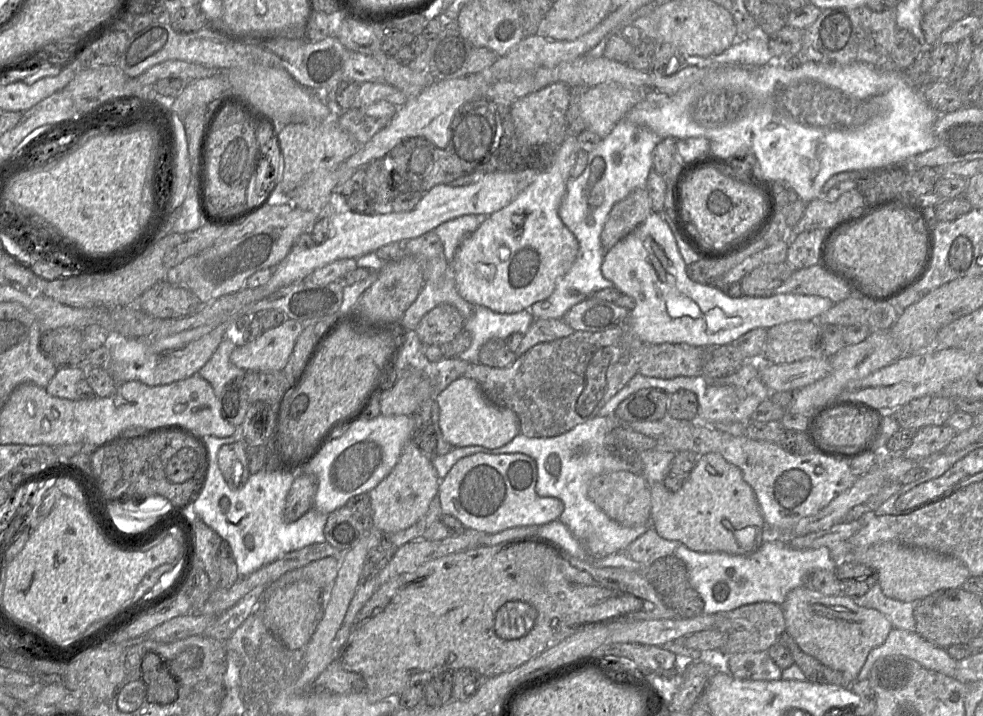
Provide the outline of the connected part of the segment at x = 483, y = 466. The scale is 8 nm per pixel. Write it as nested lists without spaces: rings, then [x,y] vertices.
[[[475,453],[457,461],[448,474],[440,480],[438,497],[443,514],[458,519],[468,530],[493,534],[521,526],[543,526],[558,520],[564,510],[558,498],[542,497],[536,492],[537,465],[533,458],[522,453]]]

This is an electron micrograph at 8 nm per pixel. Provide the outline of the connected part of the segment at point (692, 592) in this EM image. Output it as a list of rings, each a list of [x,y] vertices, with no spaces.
[[[670,555],[656,560],[644,569],[644,575],[664,604],[677,613],[677,617],[692,618],[703,614],[704,602],[690,583],[685,563],[677,556]]]

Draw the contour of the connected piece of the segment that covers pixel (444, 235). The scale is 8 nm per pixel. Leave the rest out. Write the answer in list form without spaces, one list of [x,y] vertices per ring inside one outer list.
[[[463,215],[440,224],[434,231],[444,248],[447,261],[456,271],[457,247],[467,235],[478,229],[486,217],[483,215]]]

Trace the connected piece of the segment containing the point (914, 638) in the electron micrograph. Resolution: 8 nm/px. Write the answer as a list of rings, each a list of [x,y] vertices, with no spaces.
[[[893,628],[885,642],[870,651],[857,680],[865,680],[874,663],[888,656],[903,656],[919,663],[924,668],[954,676],[958,661],[951,658],[945,648],[924,639],[916,632]]]

